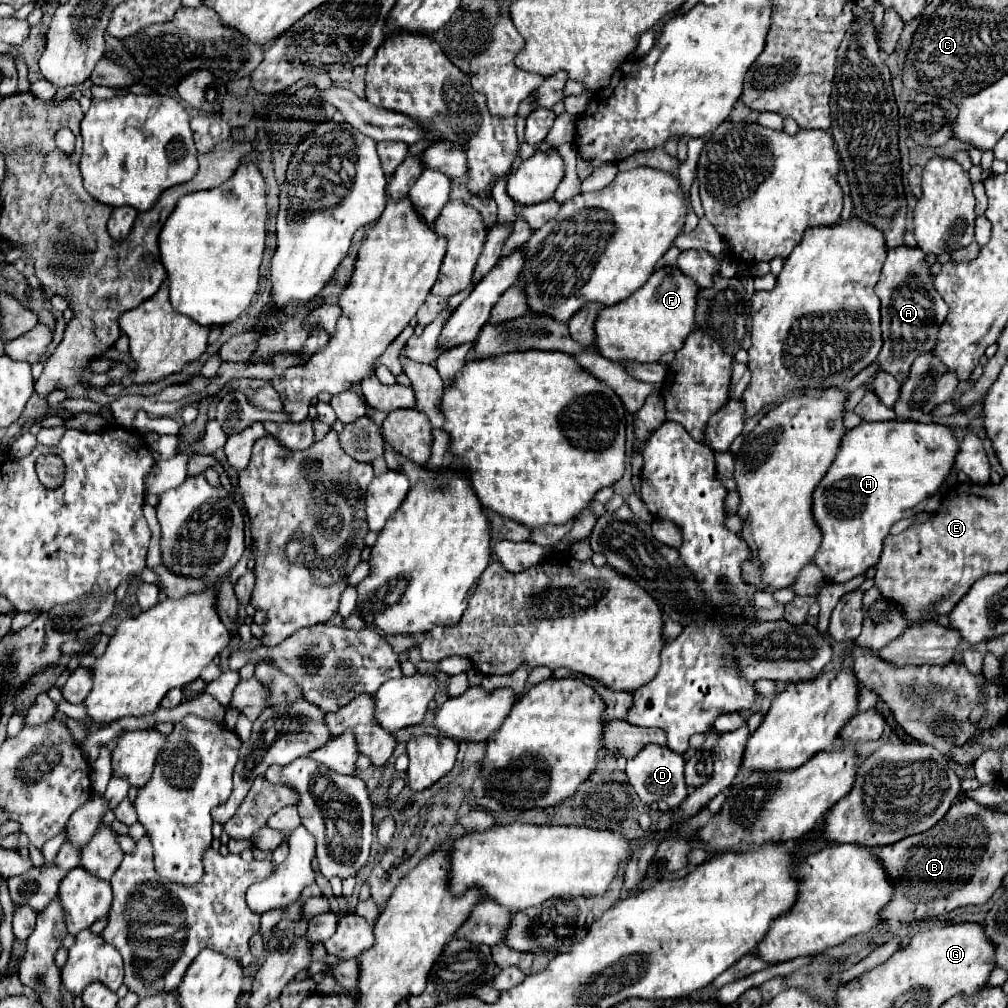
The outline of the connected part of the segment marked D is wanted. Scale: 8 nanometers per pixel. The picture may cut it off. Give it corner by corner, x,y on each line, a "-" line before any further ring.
647,745
635,759
627,761
627,777
645,805
651,805
655,801
665,801
671,809
675,809
687,797
683,767
685,759
681,755
675,755
673,751
667,751
667,747
661,745

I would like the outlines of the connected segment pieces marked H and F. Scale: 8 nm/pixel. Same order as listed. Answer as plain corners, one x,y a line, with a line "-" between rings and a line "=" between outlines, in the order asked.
899,419
887,423
861,423
843,435
839,453
831,463
827,475
819,481
813,493
811,513
823,539
813,563
823,571
829,583
845,583
867,569
871,569
881,555
881,541
891,525
899,519
919,513
929,497
943,485
953,469
957,455
957,439
945,425
935,423
903,423
=
673,267
657,269
647,283
627,301
603,307
595,319
595,345
605,359
615,363
657,363
661,355
679,351
693,331
695,283

